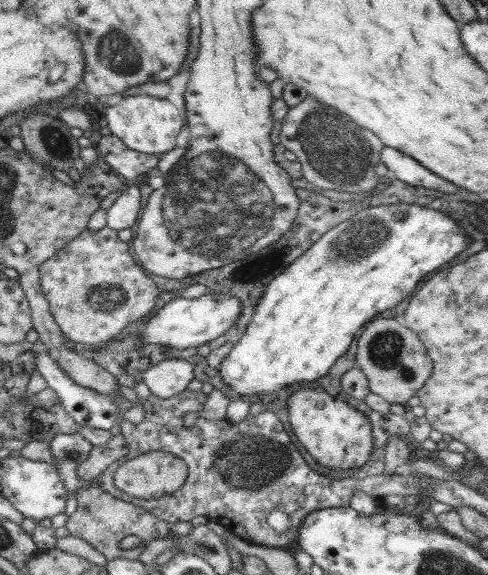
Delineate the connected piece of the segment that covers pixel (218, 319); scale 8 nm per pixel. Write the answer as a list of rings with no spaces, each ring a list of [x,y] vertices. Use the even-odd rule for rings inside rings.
[[[209,293],[203,295],[199,299],[175,299],[169,301],[164,307],[161,307],[145,325],[145,329],[135,337],[142,339],[153,345],[167,345],[167,347],[175,347],[175,349],[189,349],[189,347],[197,347],[203,345],[207,341],[217,341],[219,335],[224,335],[239,319],[239,313],[243,311],[243,303],[231,295],[219,295],[219,293]]]

